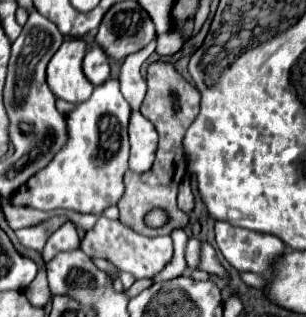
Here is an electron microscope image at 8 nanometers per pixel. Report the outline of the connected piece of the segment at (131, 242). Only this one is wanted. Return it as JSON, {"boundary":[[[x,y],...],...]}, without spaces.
{"boundary":[[[99,217],[93,229],[89,229],[81,241],[81,251],[89,257],[109,259],[119,271],[131,273],[135,279],[153,279],[163,267],[173,259],[173,243],[171,237],[145,237],[137,235],[131,227],[121,221],[111,221],[107,217]]]}

